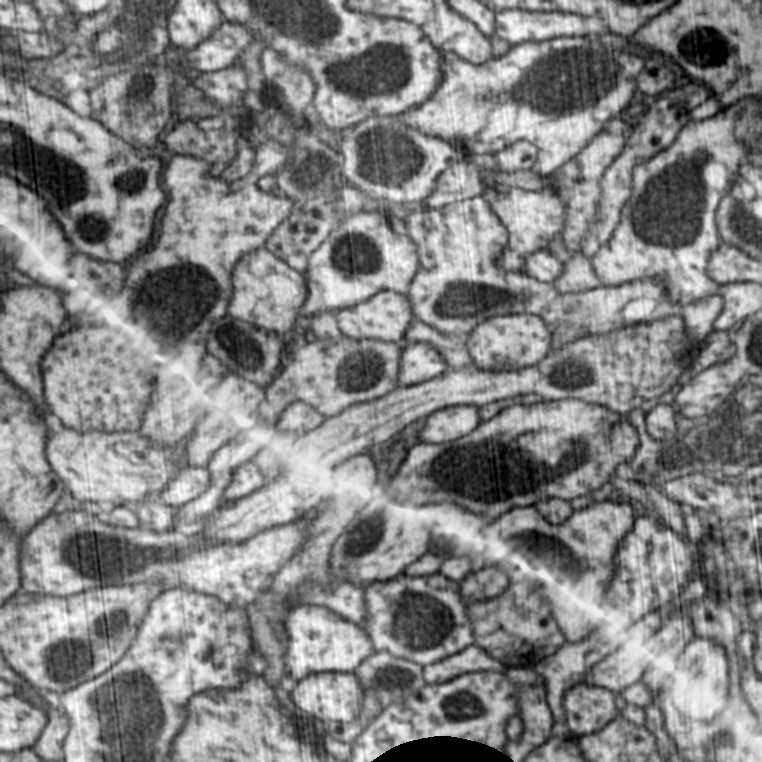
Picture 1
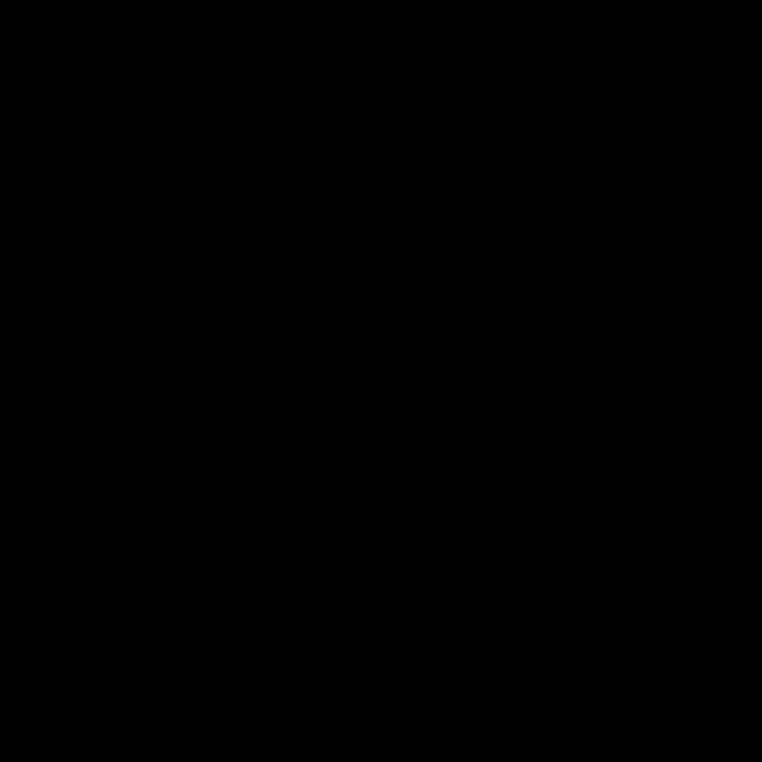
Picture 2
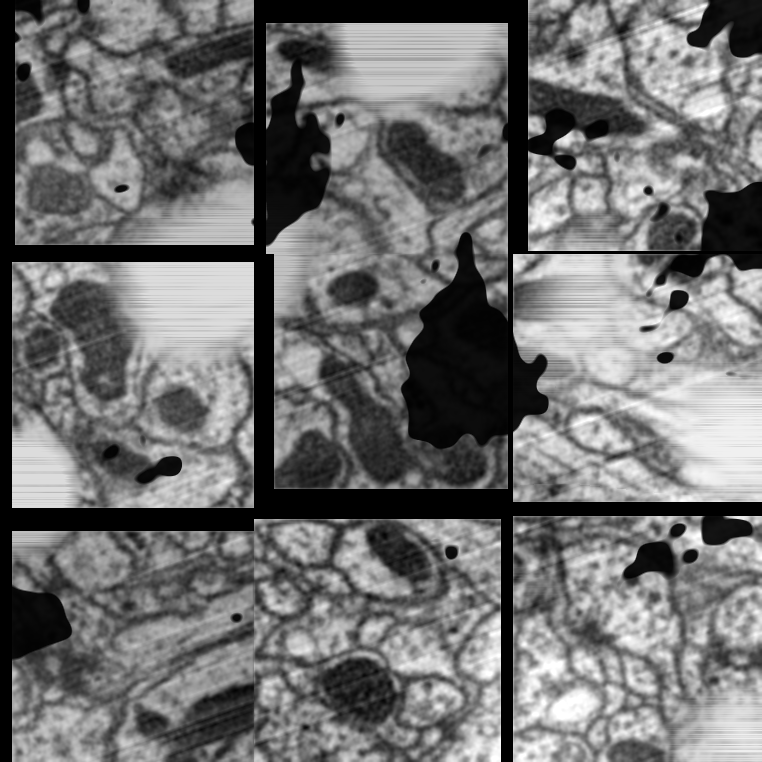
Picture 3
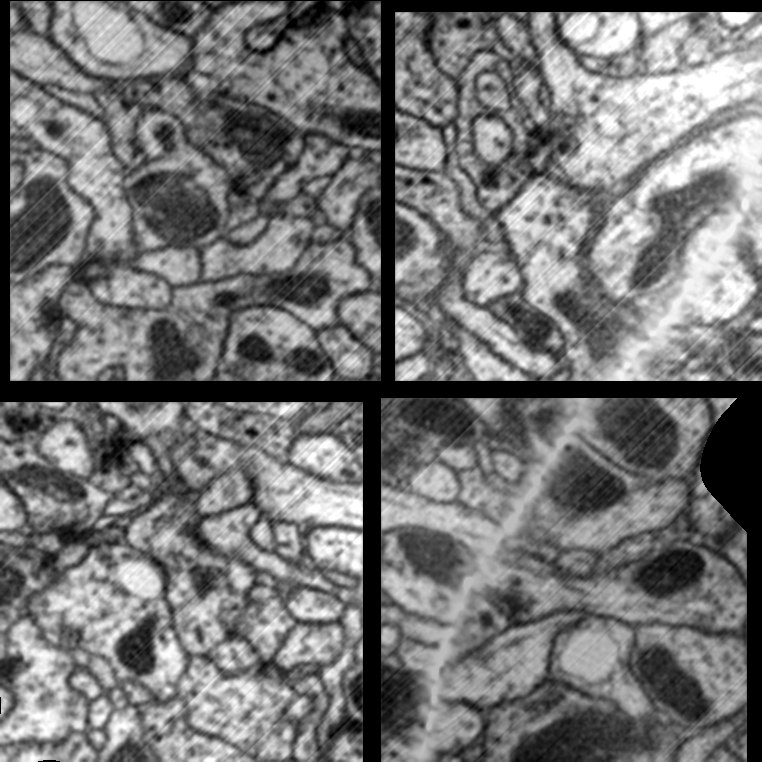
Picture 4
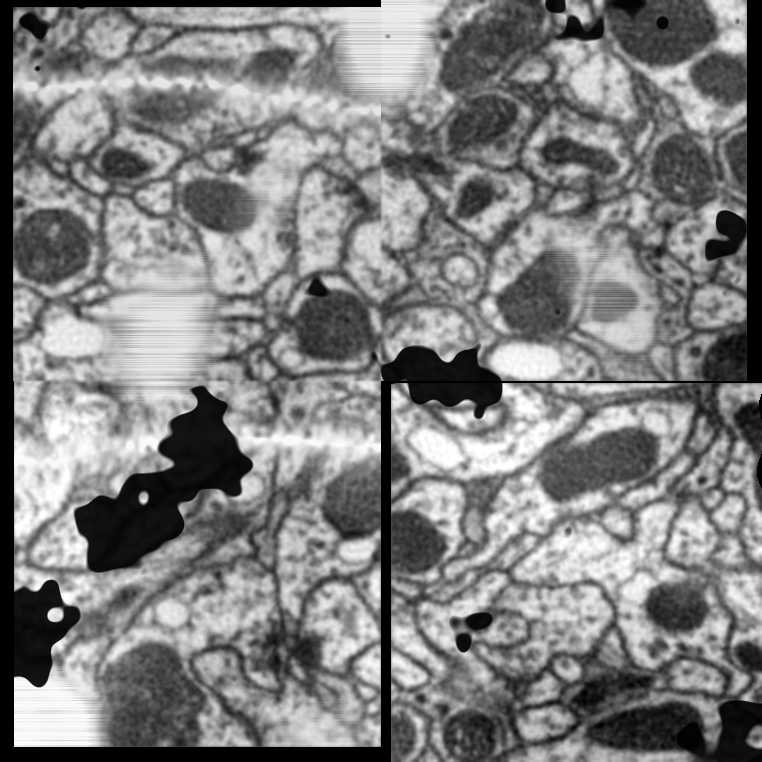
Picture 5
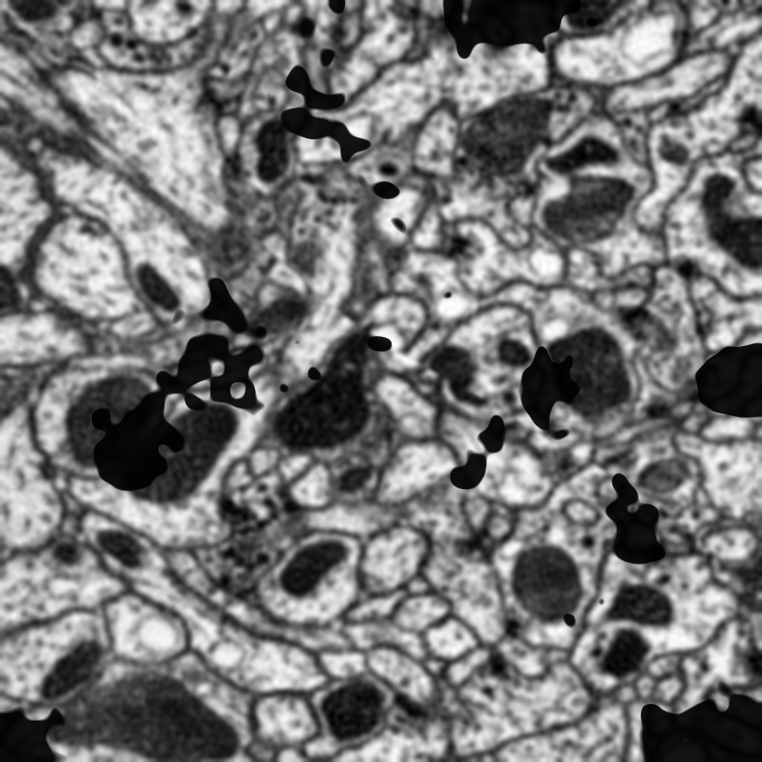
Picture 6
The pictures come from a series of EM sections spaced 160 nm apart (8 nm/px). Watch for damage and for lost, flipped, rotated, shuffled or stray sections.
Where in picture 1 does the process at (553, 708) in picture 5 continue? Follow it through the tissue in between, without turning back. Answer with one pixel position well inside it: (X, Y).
(506, 343)

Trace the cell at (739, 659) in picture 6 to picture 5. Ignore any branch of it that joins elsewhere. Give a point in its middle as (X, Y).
(329, 327)

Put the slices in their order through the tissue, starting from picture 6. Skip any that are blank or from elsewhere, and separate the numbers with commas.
6, 4, 3, 1, 5

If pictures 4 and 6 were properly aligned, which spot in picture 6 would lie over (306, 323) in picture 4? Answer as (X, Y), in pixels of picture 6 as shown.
(459, 325)

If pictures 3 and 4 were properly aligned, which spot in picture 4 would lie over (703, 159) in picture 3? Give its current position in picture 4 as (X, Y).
(428, 162)

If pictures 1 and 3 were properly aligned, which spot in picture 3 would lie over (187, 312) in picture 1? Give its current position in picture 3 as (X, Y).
(88, 328)

